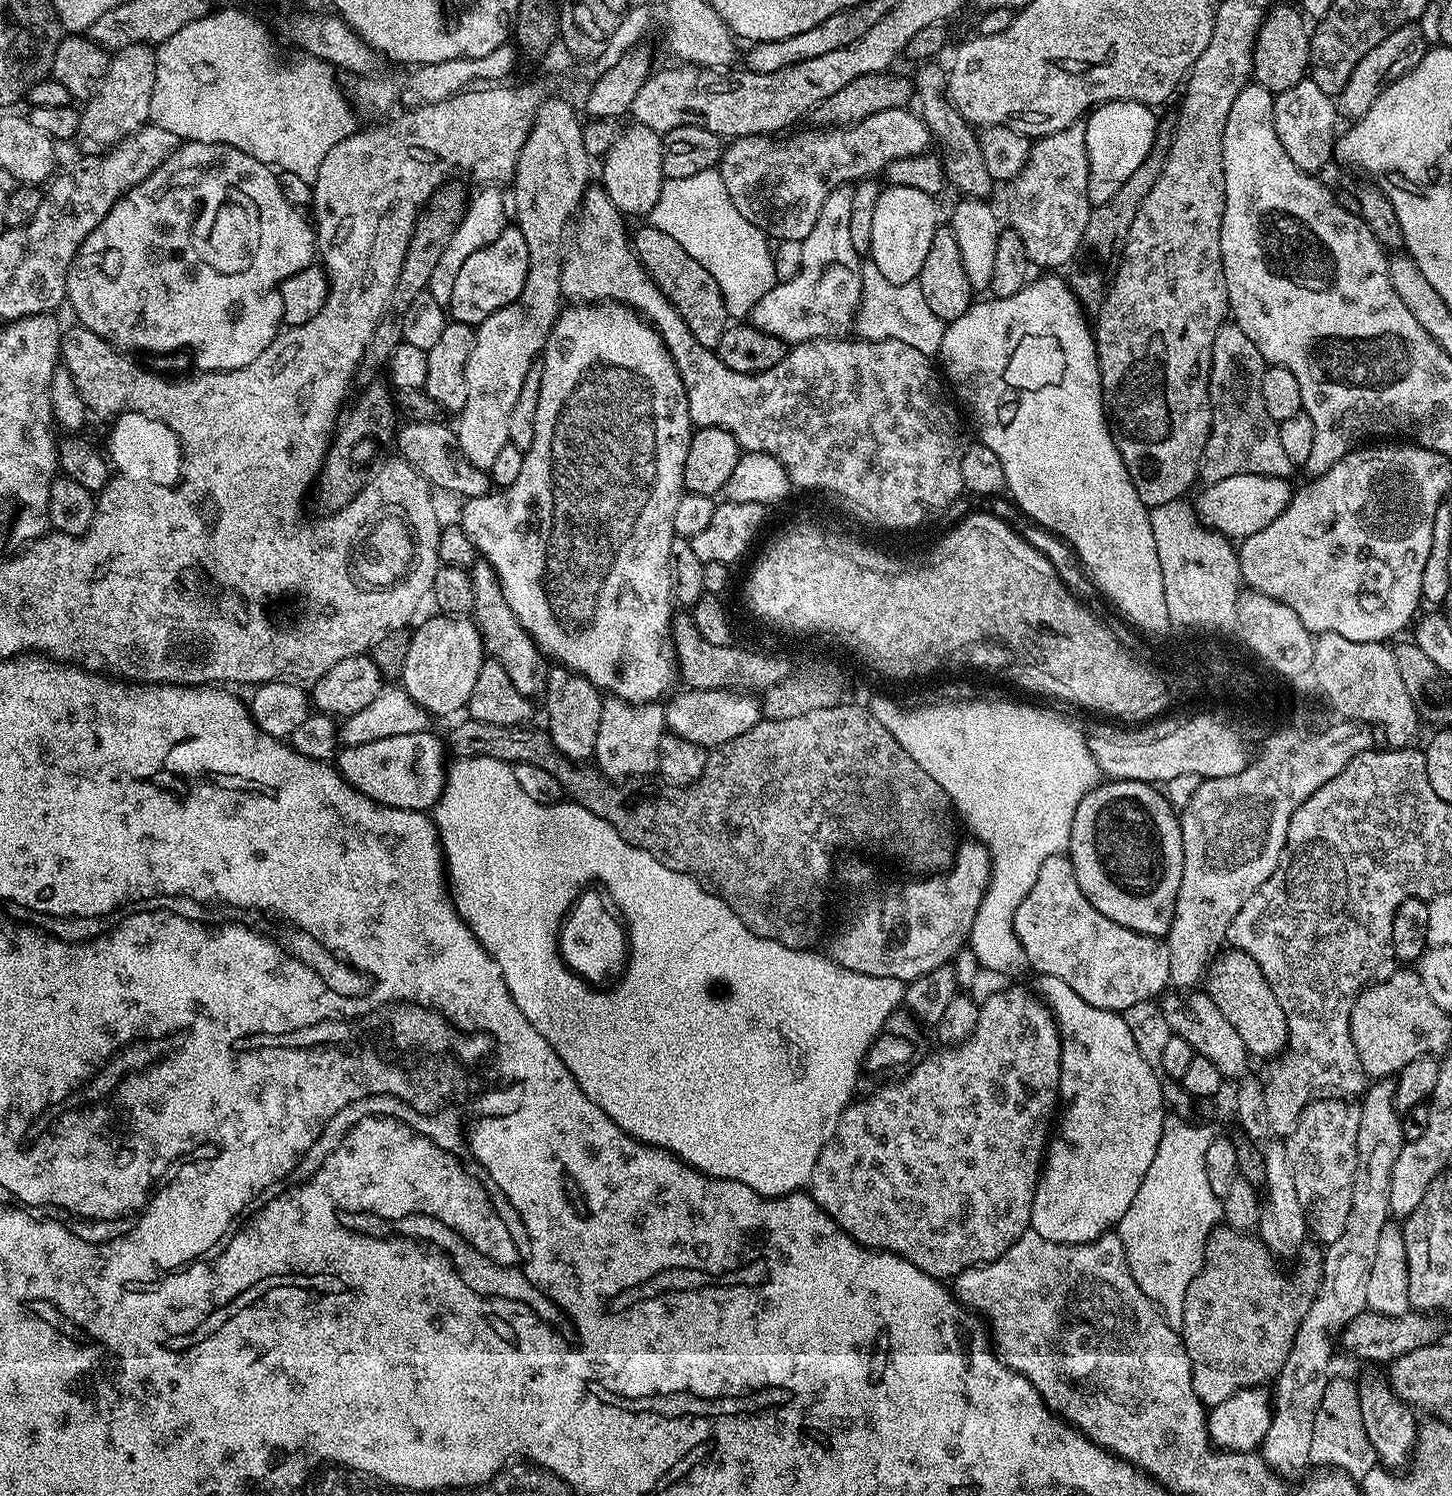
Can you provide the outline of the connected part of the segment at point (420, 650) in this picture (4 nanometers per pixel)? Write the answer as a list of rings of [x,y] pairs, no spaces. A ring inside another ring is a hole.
[[[456,614],[435,615],[415,625],[416,632],[410,635],[410,650],[406,650],[406,666],[402,666],[398,680],[404,692],[410,694],[410,698],[414,698],[414,702],[418,702],[418,706],[422,706],[433,717],[452,716],[455,712],[463,713],[467,709],[470,693],[474,691],[474,682],[478,678],[478,670],[482,670],[486,653],[480,629],[471,619]]]

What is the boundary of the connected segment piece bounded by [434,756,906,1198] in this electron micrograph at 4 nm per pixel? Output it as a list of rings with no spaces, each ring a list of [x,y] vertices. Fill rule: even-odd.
[[[489,756],[453,759],[446,768],[444,793],[434,807],[434,823],[436,833],[440,835],[446,879],[456,912],[476,936],[476,941],[500,967],[514,1006],[518,1006],[518,1010],[526,1014],[526,1022],[530,1022],[530,1026],[534,1026],[534,1030],[546,1038],[554,1054],[558,1054],[566,1070],[570,1070],[578,1082],[582,1094],[599,1106],[627,1136],[646,1141],[650,1148],[667,1148],[691,1168],[719,1180],[742,1182],[765,1198],[788,1196],[791,1192],[807,1189],[812,1182],[814,1166],[822,1150],[832,1140],[841,1114],[853,1103],[852,1091],[856,1088],[856,1079],[861,1079],[868,1047],[876,1040],[886,1018],[890,1018],[890,1014],[905,1003],[905,981],[858,974],[834,963],[827,955],[819,956],[816,950],[788,948],[777,940],[767,940],[754,934],[740,921],[738,914],[734,914],[729,904],[722,902],[714,893],[707,892],[694,877],[683,876],[681,872],[662,866],[662,862],[647,856],[641,848],[621,846],[615,830],[610,826],[600,826],[595,832],[592,827],[597,827],[596,817],[580,804],[534,802],[534,798],[530,798],[530,794],[518,786],[512,770],[513,765]],[[595,880],[604,884],[603,891],[607,899],[620,907],[619,915],[627,935],[626,967],[619,977],[620,985],[609,992],[602,992],[606,990],[585,983],[558,955],[561,925],[580,893],[589,886],[600,885],[594,883]],[[468,912],[476,912],[476,920],[468,920]]]

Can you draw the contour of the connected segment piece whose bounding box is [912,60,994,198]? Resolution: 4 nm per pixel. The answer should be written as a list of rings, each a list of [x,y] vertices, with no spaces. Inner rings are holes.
[[[921,61],[912,74],[913,89],[916,102],[919,102],[918,112],[921,120],[930,130],[933,141],[942,150],[940,153],[941,167],[944,175],[952,182],[960,194],[974,198],[986,198],[990,196],[994,181],[989,170],[986,168],[985,159],[982,157],[982,150],[977,131],[962,118],[961,112],[954,107],[952,101],[947,97],[948,76],[947,69],[938,64],[939,61]]]

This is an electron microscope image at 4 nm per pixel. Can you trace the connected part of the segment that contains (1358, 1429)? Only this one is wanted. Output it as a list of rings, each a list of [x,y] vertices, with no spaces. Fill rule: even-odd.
[[[1342,1376],[1331,1377],[1323,1391],[1323,1400],[1317,1412],[1316,1432],[1311,1444],[1309,1461],[1316,1466],[1339,1470],[1355,1480],[1362,1480],[1374,1467],[1374,1453],[1366,1438],[1362,1422],[1360,1389],[1354,1381]]]

